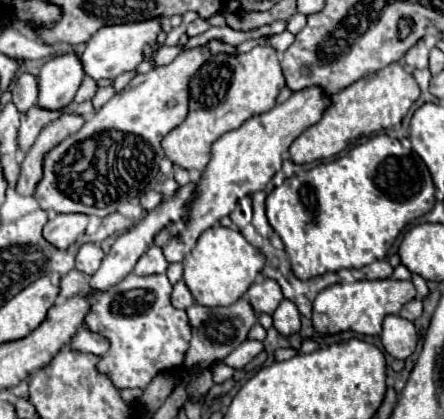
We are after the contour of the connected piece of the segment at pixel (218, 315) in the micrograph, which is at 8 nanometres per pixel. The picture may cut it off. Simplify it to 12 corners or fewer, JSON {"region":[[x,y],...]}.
{"region":[[245,298],[187,308],[187,372],[223,360],[247,340],[257,314]]}

